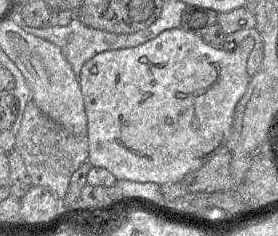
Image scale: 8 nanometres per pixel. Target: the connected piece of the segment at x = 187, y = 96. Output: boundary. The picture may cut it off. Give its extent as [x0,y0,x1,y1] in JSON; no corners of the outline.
[78,27,254,185]

